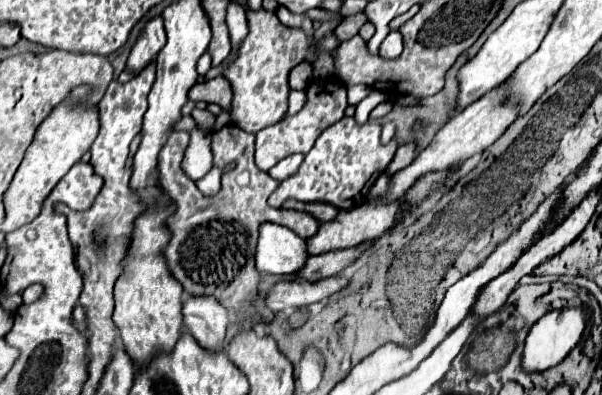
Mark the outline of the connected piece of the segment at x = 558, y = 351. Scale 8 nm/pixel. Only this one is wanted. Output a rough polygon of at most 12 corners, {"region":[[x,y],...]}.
{"region":[[581,308],[549,310],[527,332],[525,372],[559,364],[585,330]]}

